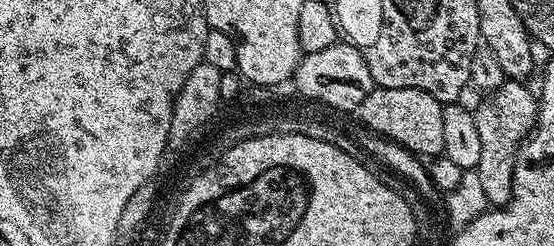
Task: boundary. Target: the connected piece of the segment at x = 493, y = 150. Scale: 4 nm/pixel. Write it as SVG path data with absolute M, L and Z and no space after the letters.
M506 81L484 96L473 116L479 128L479 165L475 169L483 185L486 201L493 207L503 207L513 196L515 161L522 143L529 138L537 125L538 96L521 81Z

